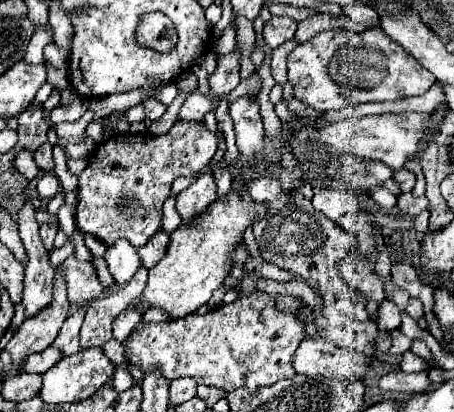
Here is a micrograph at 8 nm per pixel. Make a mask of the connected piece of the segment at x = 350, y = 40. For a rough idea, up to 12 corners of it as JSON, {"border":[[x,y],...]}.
{"border":[[381,28],[295,46],[295,98],[319,112],[419,96],[435,76]]}

